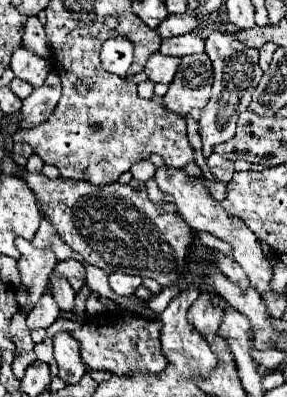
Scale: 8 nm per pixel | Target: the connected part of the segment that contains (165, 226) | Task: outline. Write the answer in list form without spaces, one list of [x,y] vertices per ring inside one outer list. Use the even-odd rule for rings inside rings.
[[[24,171],[24,181],[34,191],[40,211],[46,219],[54,223],[56,229],[60,229],[60,237],[78,251],[86,263],[104,269],[106,273],[130,273],[140,277],[152,277],[162,287],[176,285],[184,275],[184,261],[188,255],[188,247],[192,245],[192,229],[182,221],[182,217],[176,213],[172,203],[164,203],[162,207],[156,207],[148,195],[142,181],[132,179],[130,183],[110,183],[110,185],[90,185],[88,181],[70,181],[70,179],[46,179],[42,173],[28,173]]]

